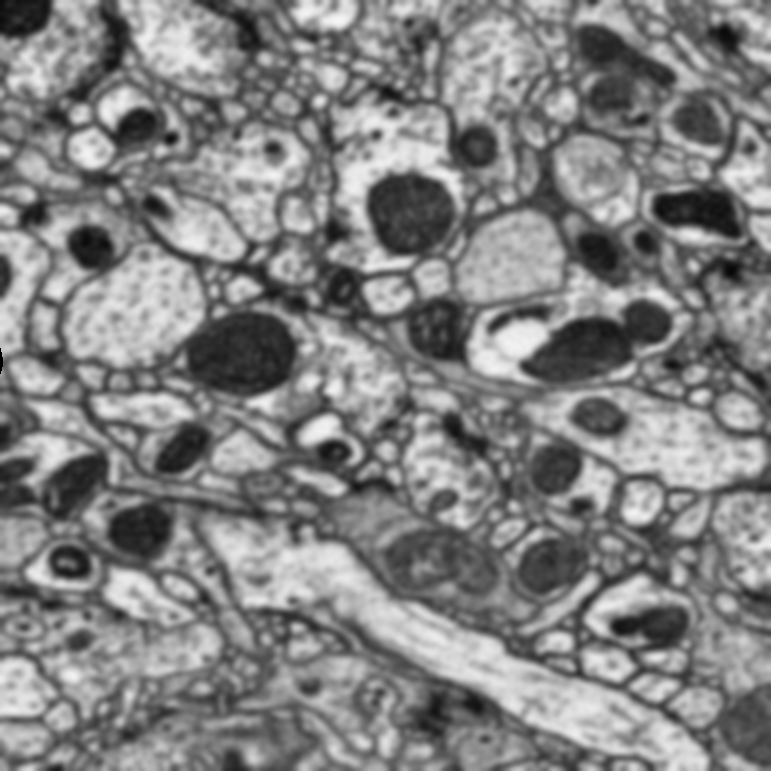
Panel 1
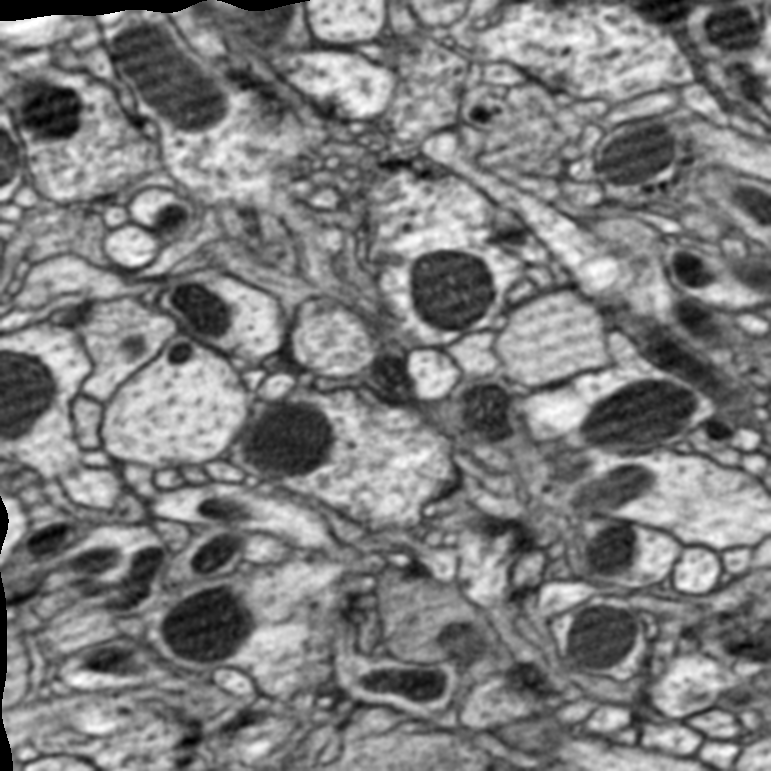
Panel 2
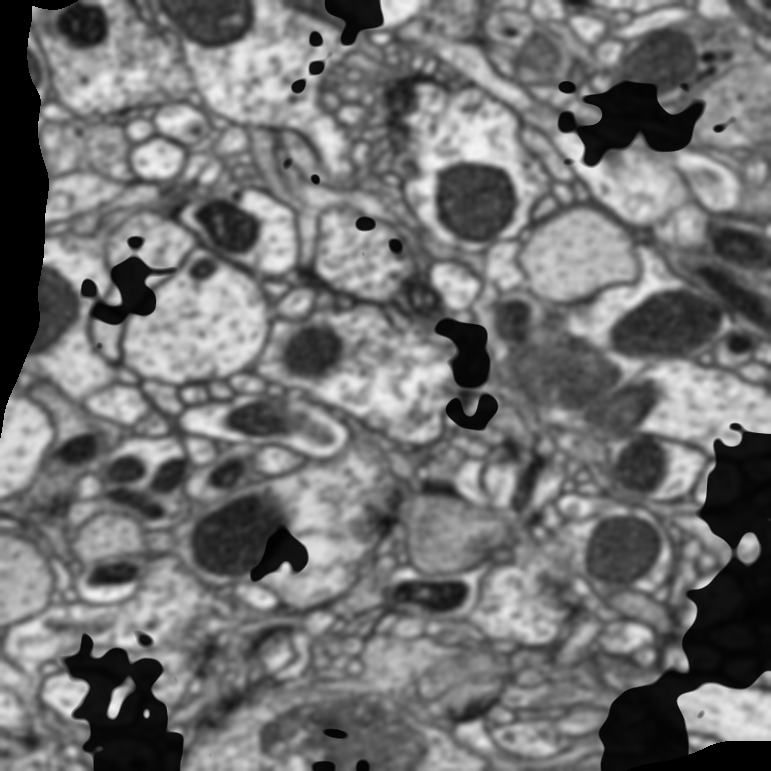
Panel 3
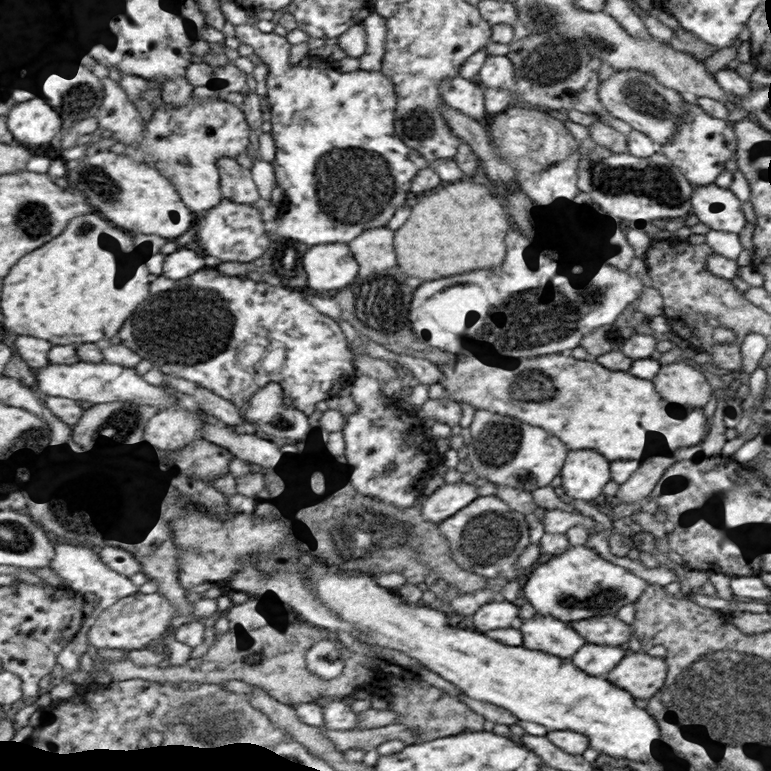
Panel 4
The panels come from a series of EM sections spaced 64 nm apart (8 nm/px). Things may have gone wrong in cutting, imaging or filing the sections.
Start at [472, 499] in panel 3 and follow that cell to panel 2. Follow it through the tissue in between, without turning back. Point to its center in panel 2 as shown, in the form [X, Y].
[442, 563]

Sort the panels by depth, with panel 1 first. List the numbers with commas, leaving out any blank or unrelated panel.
1, 4, 2, 3

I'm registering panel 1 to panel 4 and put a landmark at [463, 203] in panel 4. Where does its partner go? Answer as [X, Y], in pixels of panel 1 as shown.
[523, 231]

